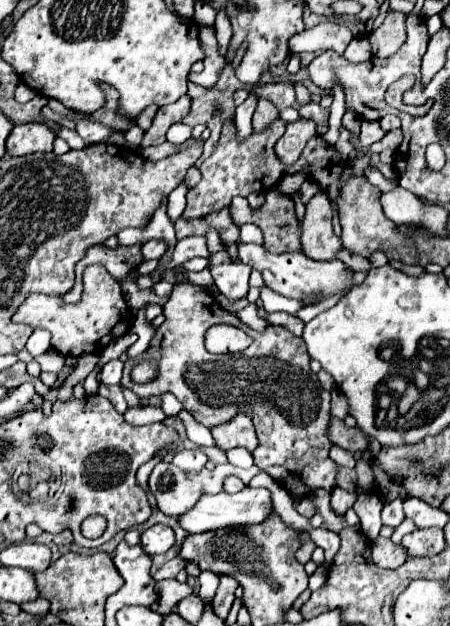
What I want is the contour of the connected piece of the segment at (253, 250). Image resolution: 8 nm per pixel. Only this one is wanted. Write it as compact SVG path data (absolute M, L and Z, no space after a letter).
M238 244L238 260L242 264L252 266L254 270L258 270L264 276L264 282L270 290L274 290L276 294L282 294L286 298L298 298L304 300L306 296L320 292L326 298L342 294L346 290L350 290L352 286L352 270L348 270L348 266L344 266L340 260L312 260L308 258L304 252L290 252L290 254L270 254L268 250L264 250L264 246L260 244Z

